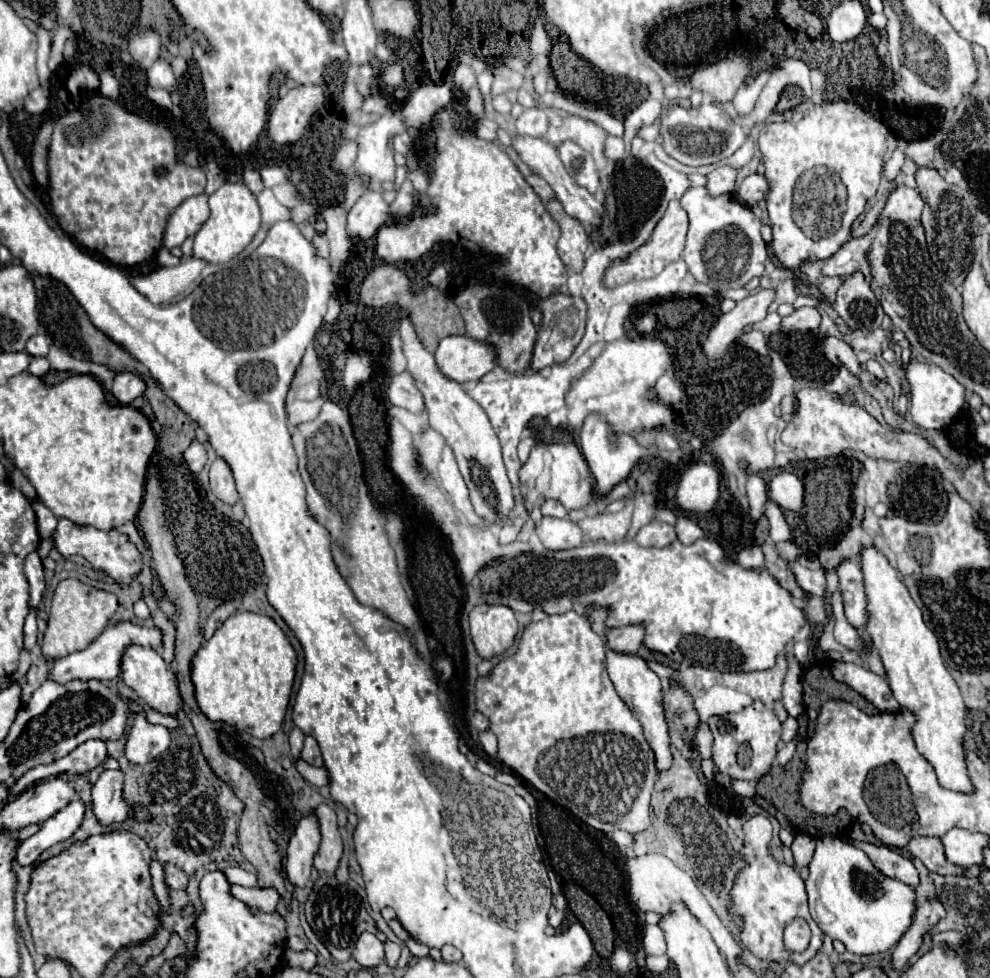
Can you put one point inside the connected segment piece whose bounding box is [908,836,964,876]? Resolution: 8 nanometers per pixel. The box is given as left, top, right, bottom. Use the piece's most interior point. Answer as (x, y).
(930, 850)

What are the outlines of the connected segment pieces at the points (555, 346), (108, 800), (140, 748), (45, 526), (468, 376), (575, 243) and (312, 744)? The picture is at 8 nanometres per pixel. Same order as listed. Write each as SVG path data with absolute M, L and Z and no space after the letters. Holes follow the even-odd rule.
M554 294L546 300L540 302L538 306L542 310L542 322L538 328L538 338L534 344L534 356L532 356L532 364L530 370L538 372L544 366L552 366L554 362L566 362L570 358L570 354L574 352L574 348L578 346L582 334L584 334L584 326L582 324L582 314L578 312L578 302L568 296L568 294ZM558 312L560 312L560 322L558 322Z
M104 770L92 786L92 810L100 824L122 822L128 816L128 806L122 798L124 772Z
M126 698L126 704L134 716L134 722L124 746L124 754L130 762L152 762L156 756L160 756L160 752L168 748L172 736L166 726L150 724L146 720L144 708L138 702Z
M40 500L32 502L32 510L36 512L36 522L38 522L40 538L52 542L52 532L54 532L54 526L58 524L58 520L54 518L54 514Z
M468 336L444 338L434 356L442 374L460 384L480 380L496 366L496 348Z
M550 198L546 208L562 230L562 236L558 240L558 256L562 258L566 272L580 272L584 268L584 254L588 248L588 234L584 224L580 224L580 220L572 220L572 216L564 212L562 204L556 198Z
M306 736L304 740L304 748L302 748L302 758L312 764L312 766L322 766L324 760L322 760L322 754L320 754L320 746L316 744L316 740L312 736Z

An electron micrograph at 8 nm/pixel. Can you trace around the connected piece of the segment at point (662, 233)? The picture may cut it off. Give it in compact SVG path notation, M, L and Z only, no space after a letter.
M672 200L670 206L668 206L668 210L666 210L666 214L660 220L660 224L656 224L656 228L652 230L650 240L646 244L642 244L640 248L632 250L632 254L628 254L624 258L616 258L616 260L610 262L610 266L604 272L604 280L602 280L604 286L614 288L614 286L626 284L630 280L648 280L648 278L658 276L668 264L676 262L682 256L686 234L688 234L688 216L682 210L680 202Z

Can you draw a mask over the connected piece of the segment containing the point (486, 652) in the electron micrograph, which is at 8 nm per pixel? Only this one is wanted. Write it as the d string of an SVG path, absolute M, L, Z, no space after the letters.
M478 604L470 612L470 634L482 658L502 654L518 634L514 612L502 604Z

